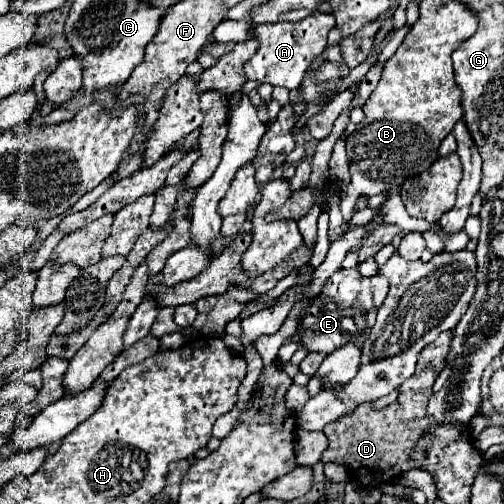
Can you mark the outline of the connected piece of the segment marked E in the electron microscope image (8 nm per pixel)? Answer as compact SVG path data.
M338 269L332 273L320 295L312 299L300 317L298 343L308 353L332 353L348 343L362 345L376 321L376 311L388 293L388 279L382 275L362 277L358 269Z

